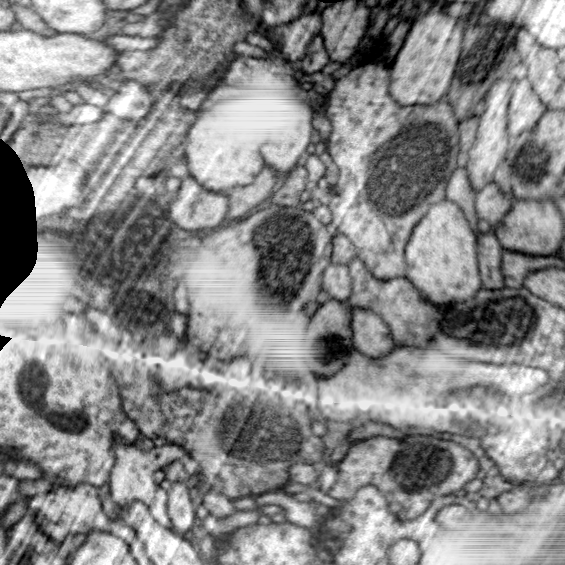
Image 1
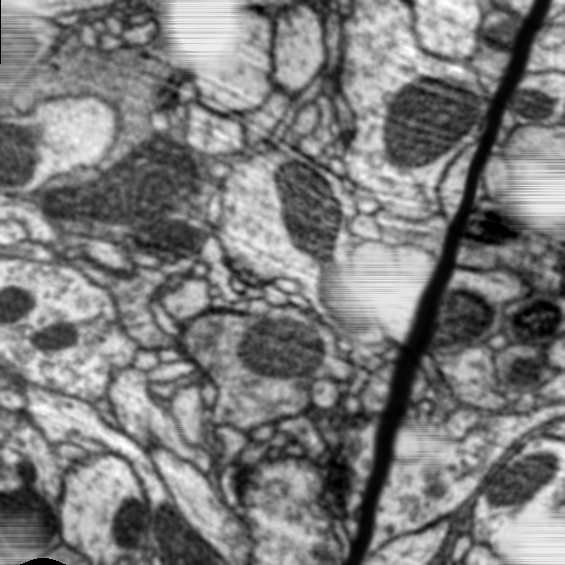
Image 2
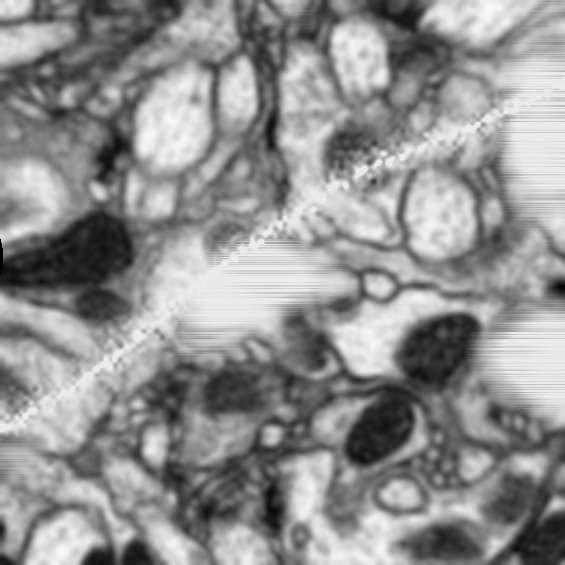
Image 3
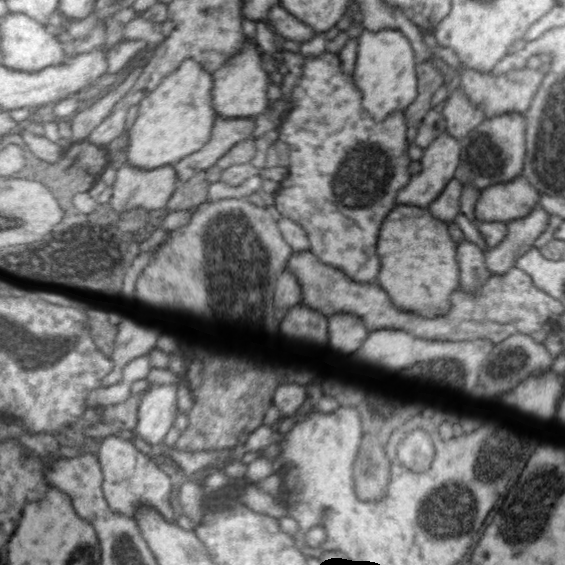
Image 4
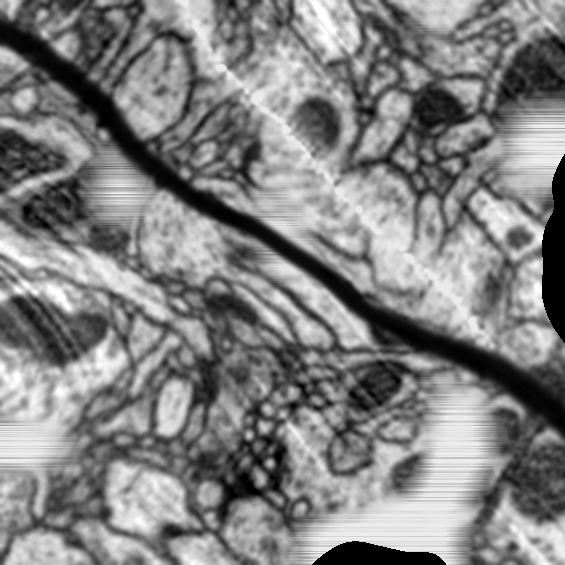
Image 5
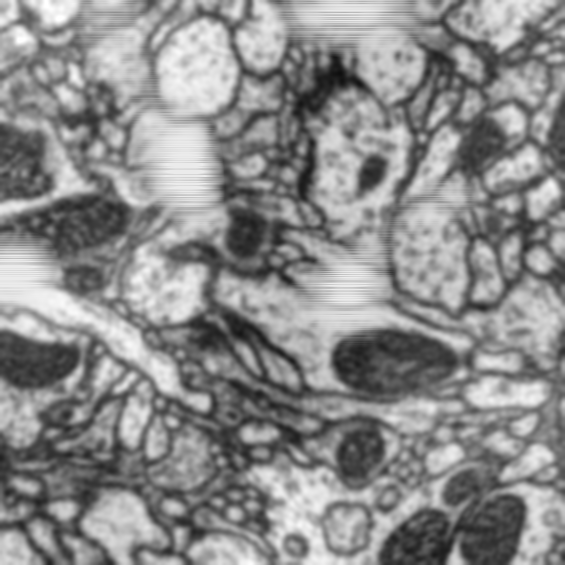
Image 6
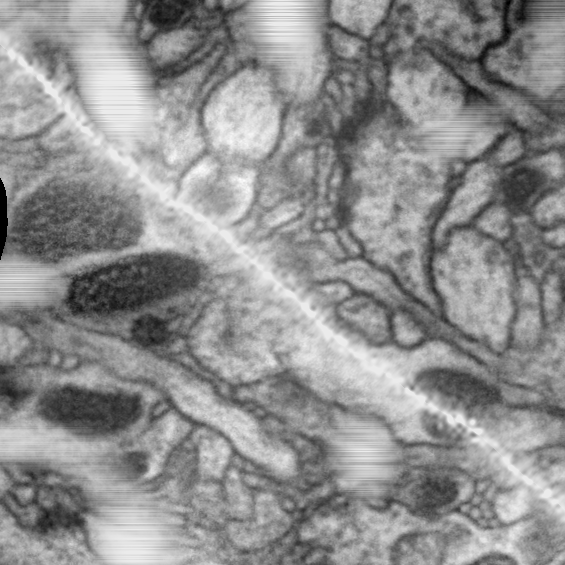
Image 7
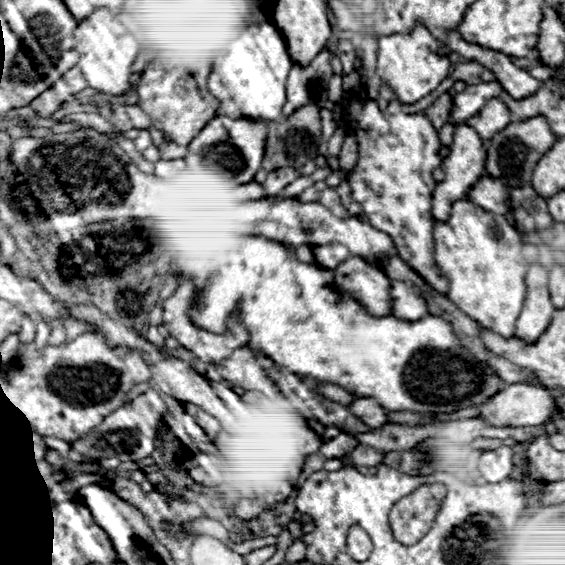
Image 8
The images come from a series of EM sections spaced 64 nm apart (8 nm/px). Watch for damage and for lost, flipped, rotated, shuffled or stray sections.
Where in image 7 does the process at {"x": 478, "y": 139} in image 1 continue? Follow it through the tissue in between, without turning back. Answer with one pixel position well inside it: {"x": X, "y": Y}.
{"x": 481, "y": 181}

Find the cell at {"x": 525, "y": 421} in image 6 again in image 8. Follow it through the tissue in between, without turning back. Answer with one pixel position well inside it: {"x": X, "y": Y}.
{"x": 559, "y": 442}

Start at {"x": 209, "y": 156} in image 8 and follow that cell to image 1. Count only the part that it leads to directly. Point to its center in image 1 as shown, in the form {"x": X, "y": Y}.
{"x": 193, "y": 207}

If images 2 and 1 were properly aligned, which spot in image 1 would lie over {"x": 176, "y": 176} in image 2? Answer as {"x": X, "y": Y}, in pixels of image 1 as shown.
{"x": 152, "y": 243}

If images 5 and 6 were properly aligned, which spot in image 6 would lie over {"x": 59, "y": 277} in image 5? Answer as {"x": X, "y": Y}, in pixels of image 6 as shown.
{"x": 30, "y": 316}

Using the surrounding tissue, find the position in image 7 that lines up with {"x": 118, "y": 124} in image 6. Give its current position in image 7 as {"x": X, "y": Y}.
{"x": 169, "y": 180}

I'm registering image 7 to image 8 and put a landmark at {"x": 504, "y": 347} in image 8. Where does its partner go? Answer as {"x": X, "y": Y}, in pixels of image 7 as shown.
{"x": 498, "y": 366}

